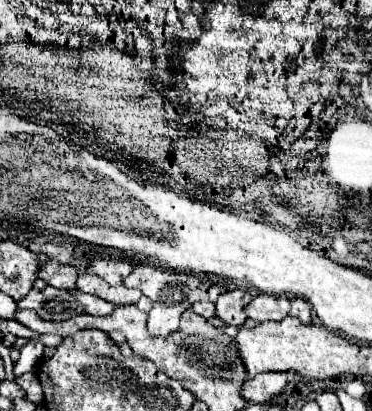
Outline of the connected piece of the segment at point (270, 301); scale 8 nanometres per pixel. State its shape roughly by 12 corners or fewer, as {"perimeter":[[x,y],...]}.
{"perimeter":[[259,294],[245,308],[257,324],[279,322],[289,314],[289,300]]}

